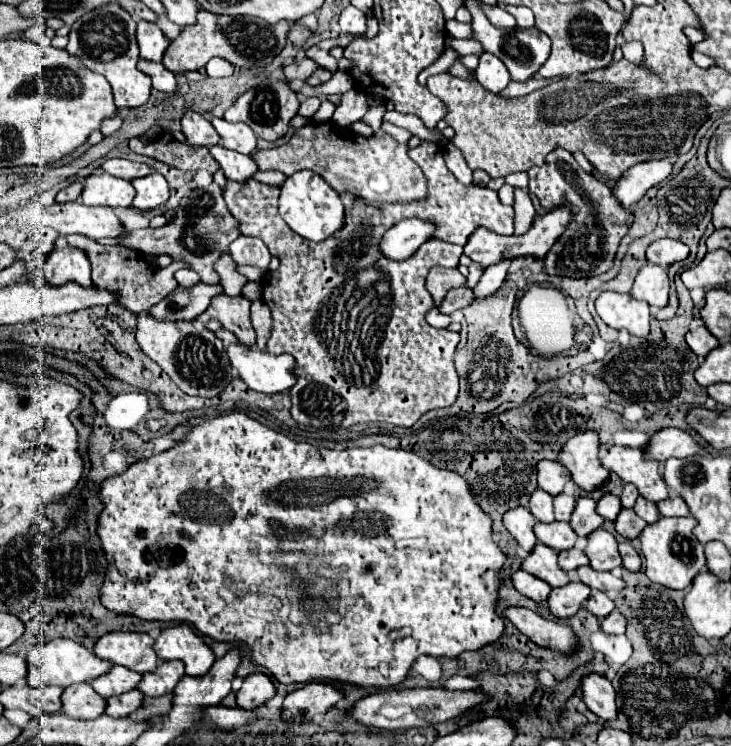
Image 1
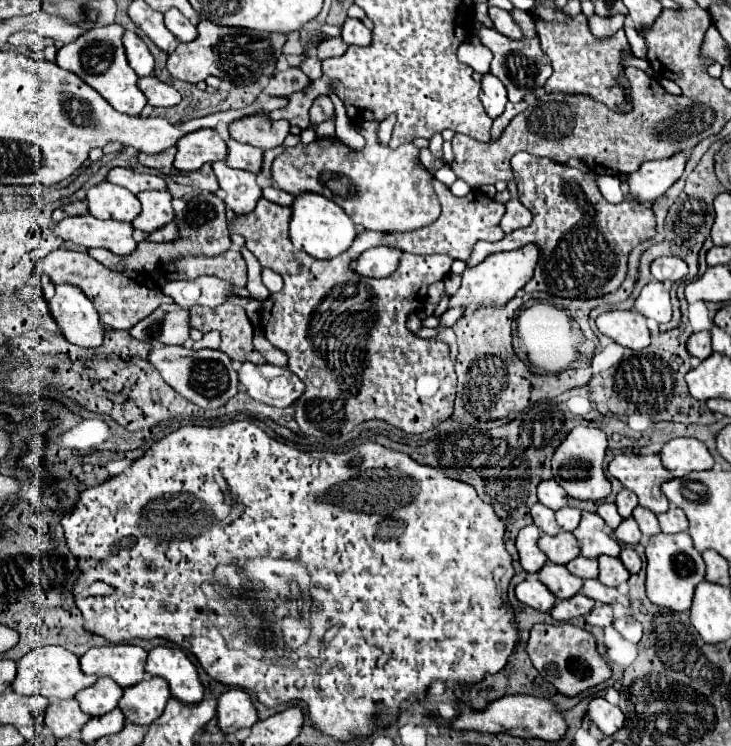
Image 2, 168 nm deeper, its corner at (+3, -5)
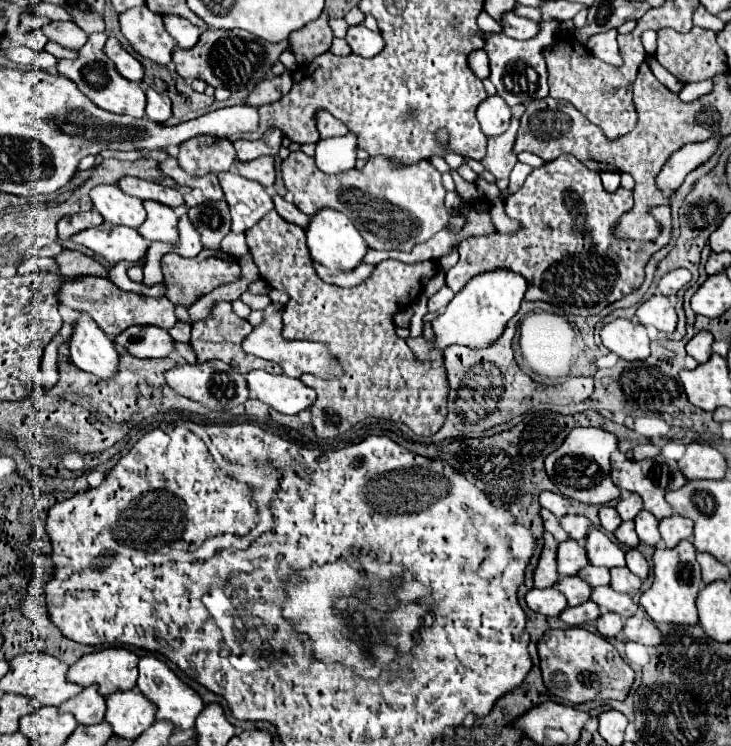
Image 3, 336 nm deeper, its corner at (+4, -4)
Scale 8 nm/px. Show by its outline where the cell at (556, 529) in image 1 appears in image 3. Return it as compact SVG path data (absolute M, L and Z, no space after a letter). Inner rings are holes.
M565 540L559 544L557 552L557 564L559 564L559 574L561 576L577 576L581 568L589 564L585 548L579 542Z

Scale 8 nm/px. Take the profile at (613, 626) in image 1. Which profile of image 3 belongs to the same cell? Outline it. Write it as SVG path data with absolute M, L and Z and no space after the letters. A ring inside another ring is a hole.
M633 616L633 618L629 618L627 624L625 624L623 634L629 640L639 642L639 644L645 644L645 646L657 646L663 640L663 636L657 630L655 622L649 620L649 618L645 618L645 616Z

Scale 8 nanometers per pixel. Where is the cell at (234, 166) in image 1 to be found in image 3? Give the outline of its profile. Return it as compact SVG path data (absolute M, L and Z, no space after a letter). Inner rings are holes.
M229 170L219 174L219 184L225 192L225 200L231 208L233 232L245 232L255 226L267 212L273 210L273 200L269 192L253 182L237 174L237 170Z

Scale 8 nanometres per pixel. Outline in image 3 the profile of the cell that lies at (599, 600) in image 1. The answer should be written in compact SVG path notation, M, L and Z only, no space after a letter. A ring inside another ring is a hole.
M605 612L599 616L599 620L595 622L595 628L597 632L603 636L603 638L615 638L621 634L623 630L623 620L619 614L613 614L613 612Z

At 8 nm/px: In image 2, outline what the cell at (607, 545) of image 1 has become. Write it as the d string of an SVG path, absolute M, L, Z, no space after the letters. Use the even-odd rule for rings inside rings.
M600 555L598 557L598 563L600 563L600 575L598 575L598 579L604 585L616 587L618 583L622 583L622 581L626 581L630 577L630 573L626 571L626 567L622 565L622 561L618 557Z

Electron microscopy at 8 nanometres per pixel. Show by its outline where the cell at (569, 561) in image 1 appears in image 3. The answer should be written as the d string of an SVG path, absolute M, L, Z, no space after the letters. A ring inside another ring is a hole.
M585 566L585 570L581 570L579 574L587 584L591 584L593 588L597 586L607 586L611 582L611 574L605 568L595 568L595 566Z

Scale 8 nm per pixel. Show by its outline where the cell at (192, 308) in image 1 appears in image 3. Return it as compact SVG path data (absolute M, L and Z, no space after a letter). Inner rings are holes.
M133 326L121 332L115 342L137 358L165 358L173 352L173 340L167 330L157 330L155 326Z

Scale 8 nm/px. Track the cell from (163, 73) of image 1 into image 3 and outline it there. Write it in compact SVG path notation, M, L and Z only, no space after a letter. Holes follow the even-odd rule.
M147 90L147 116L157 122L165 124L171 118L171 100L165 94L159 94L155 90Z

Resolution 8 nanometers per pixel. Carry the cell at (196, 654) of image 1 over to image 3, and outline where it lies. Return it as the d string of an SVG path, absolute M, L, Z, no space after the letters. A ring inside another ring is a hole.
M143 656L143 658L139 660L137 688L139 688L139 692L141 692L147 700L151 700L151 702L155 704L155 708L157 708L155 720L157 720L157 722L159 722L159 720L165 720L165 722L173 724L175 730L189 730L189 728L193 728L195 718L197 718L199 712L203 710L203 702L201 702L199 694L193 692L187 684L183 684L183 682L175 676L175 672L173 672L163 660L159 660L159 658L155 658L155 656Z

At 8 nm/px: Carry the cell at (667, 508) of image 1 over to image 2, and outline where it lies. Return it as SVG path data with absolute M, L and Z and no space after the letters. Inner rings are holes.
M674 505L666 513L660 513L658 521L660 521L660 527L664 533L680 533L680 531L688 529L688 519L686 519L684 511Z

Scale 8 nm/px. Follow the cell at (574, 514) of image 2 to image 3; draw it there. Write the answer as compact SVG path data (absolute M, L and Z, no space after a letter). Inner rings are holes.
M565 516L561 518L561 526L563 530L569 534L569 538L577 540L577 542L583 542L589 534L589 528L591 528L591 522L585 518L585 516Z

